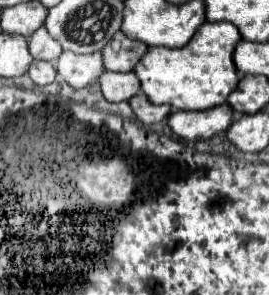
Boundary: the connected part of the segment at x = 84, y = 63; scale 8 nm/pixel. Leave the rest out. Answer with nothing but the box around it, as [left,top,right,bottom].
[55,52,105,88]

